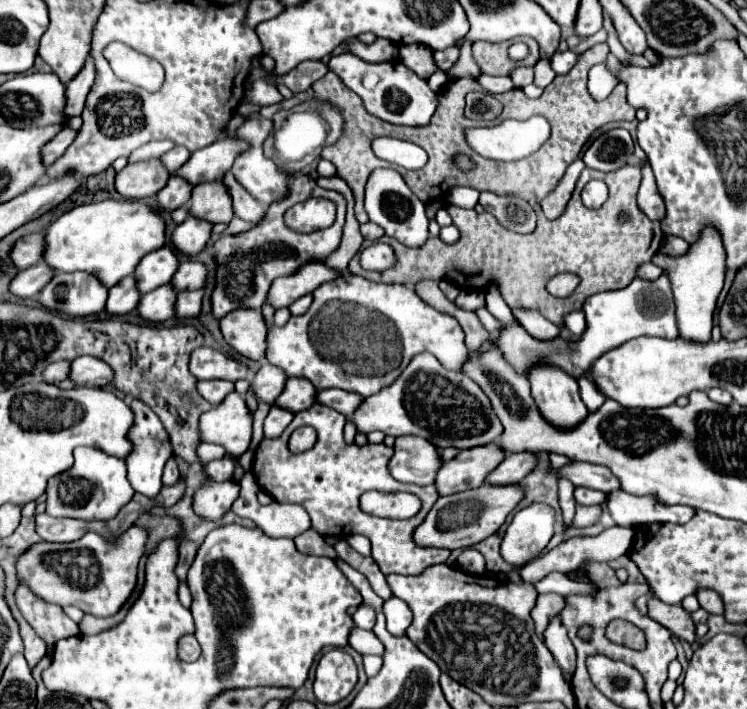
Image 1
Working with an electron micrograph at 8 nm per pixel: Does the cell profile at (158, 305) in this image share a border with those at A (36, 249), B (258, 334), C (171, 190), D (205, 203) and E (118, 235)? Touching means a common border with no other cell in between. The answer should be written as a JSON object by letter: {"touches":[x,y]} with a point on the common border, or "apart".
{"A":"apart","B":"apart","C":"apart","D":"apart","E":"apart"}

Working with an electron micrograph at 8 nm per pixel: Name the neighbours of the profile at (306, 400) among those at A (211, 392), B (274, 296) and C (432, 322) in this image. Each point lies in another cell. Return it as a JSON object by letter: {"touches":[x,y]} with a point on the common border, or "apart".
{"A":"apart","B":"apart","C":{"touches":[305,379]}}

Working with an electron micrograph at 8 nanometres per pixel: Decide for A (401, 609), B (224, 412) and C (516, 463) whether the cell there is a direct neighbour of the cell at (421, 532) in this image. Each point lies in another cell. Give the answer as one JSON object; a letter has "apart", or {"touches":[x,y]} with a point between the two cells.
{"A":"apart","B":"apart","C":{"touches":[501,484]}}

